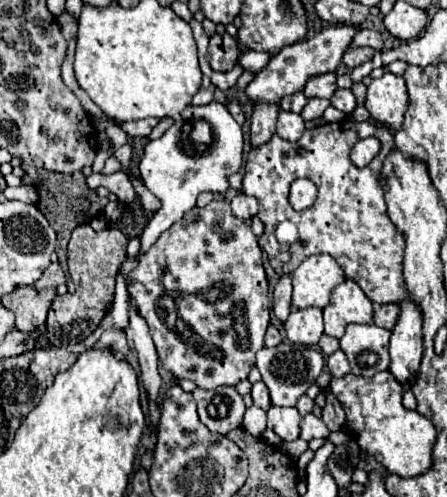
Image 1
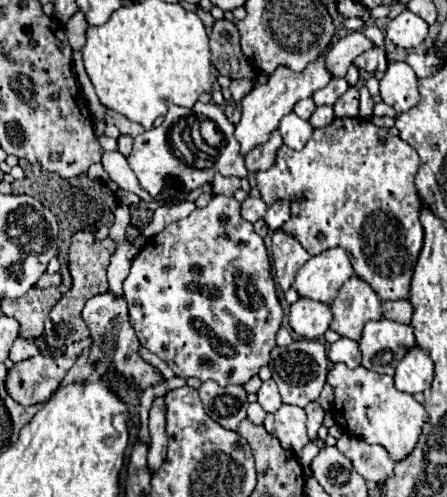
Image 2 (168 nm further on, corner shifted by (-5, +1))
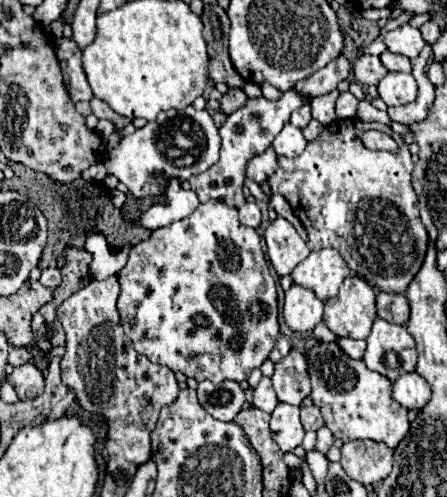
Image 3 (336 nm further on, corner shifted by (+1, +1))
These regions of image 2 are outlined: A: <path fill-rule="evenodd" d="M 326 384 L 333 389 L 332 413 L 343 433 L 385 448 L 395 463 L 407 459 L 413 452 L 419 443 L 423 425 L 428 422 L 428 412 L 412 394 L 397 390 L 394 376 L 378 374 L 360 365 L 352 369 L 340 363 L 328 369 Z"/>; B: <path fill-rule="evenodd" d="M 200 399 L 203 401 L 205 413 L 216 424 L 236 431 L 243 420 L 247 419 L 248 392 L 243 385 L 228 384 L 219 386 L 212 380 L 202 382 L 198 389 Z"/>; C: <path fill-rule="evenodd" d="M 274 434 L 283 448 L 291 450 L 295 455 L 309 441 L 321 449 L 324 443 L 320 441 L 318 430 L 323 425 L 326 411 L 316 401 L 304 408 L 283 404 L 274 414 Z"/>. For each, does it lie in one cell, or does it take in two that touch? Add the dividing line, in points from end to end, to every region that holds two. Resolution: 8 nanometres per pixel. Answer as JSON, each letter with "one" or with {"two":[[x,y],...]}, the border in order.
{"A":"one","B":"one","C":{"two":[[304,409],[306,415],[305,428],[307,437],[310,440]]}}

